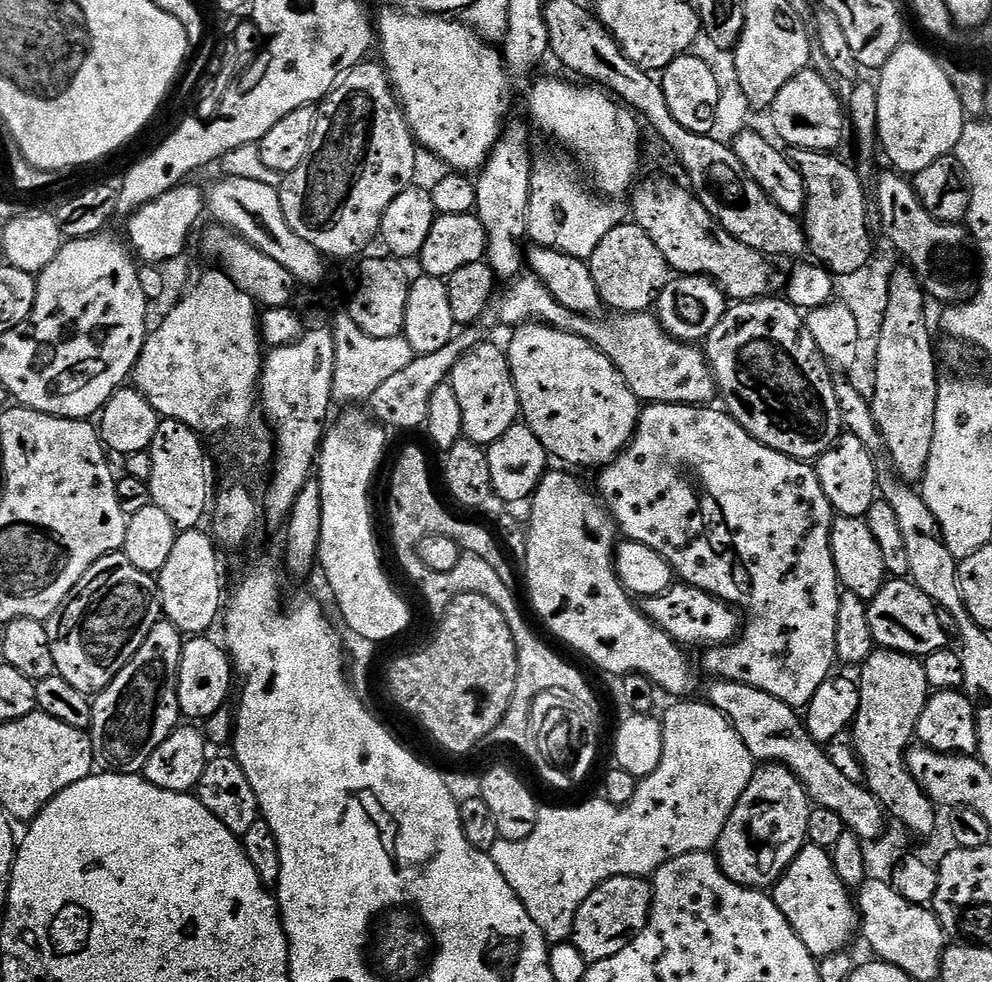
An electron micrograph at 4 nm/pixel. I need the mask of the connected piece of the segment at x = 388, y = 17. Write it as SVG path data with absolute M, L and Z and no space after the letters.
M389 6L381 14L380 21L377 24L375 21L374 28L380 31L380 48L384 51L382 63L417 145L421 149L429 148L442 163L449 164L449 169L461 174L476 174L484 167L505 129L514 84L509 79L501 49L491 48L488 45L491 43L475 28L456 20L459 19L444 14L413 14Z

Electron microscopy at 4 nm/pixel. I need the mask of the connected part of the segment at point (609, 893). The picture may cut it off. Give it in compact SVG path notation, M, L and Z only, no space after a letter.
M619 876L599 884L582 902L572 923L570 943L588 962L605 960L622 950L646 926L652 909L652 886L647 879L638 876Z

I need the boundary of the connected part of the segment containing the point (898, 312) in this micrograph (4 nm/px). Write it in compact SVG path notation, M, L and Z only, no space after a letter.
M898 266L889 280L889 301L882 323L881 338L877 350L877 378L870 405L876 427L885 442L885 450L892 459L895 472L905 482L924 479L926 462L930 458L930 442L934 442L934 410L941 381L936 380L938 352L932 348L932 336L928 333L928 316L924 313L926 297L924 288L907 266Z

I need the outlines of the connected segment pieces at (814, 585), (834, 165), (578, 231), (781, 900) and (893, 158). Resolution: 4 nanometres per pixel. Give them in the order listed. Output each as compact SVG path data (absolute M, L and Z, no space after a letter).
M648 404L640 413L636 432L629 440L627 448L599 469L598 495L604 507L612 515L612 519L616 521L617 529L627 539L642 542L642 546L650 546L650 550L666 558L673 573L683 583L701 588L703 592L709 592L711 596L725 600L727 604L732 605L746 617L742 624L742 631L731 644L712 646L705 651L708 653L704 656L704 668L712 675L712 678L734 680L738 684L757 688L786 702L791 708L800 710L811 702L815 691L833 675L832 664L837 663L836 631L838 630L838 602L842 585L832 561L832 522L834 519L832 503L826 498L822 490L822 482L818 482L818 474L811 463L791 460L786 454L758 442L734 417L729 416L727 411L712 407L716 406Z
M793 149L788 157L793 167L799 168L808 192L802 227L808 239L809 253L812 252L813 257L833 275L840 277L858 271L861 273L867 267L874 251L874 242L871 242L866 230L868 212L863 179L853 165L850 167L835 156Z
M537 159L532 166L527 239L532 240L533 245L550 248L574 260L588 261L598 242L626 220L625 205L624 208L620 205L623 203L609 202L603 195L592 192L584 189L583 182L572 176L566 165Z
M811 842L796 855L783 878L774 886L774 899L778 910L790 922L794 934L802 938L802 946L817 958L843 952L848 943L858 936L858 908L848 897L850 888L835 873L829 849L819 848Z
M905 42L901 44L899 50L888 59L886 66L879 69L878 76L880 76L880 80L878 79L878 83L876 84L876 93L878 94L878 144L882 149L882 156L884 152L885 158L893 164L889 165L891 165L897 173L915 174L926 170L926 166L930 166L930 162L938 162L938 158L953 155L958 146L958 138L962 138L962 130L966 123L966 117L962 102L958 98L958 94L954 90L950 78L946 78L946 70L944 69L943 63L941 63L939 59L936 61L926 49L919 48L918 45L911 44L911 42Z

